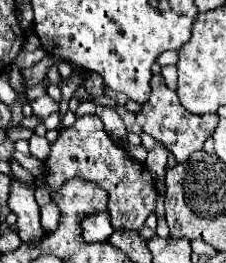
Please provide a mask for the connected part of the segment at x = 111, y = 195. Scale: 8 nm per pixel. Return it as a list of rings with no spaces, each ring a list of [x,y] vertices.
[[[96,114],[76,118],[72,128],[66,128],[58,134],[58,140],[52,144],[52,152],[44,162],[46,182],[52,190],[60,190],[68,180],[82,178],[92,182],[108,192],[108,214],[114,230],[140,230],[154,212],[158,192],[148,168],[132,160],[120,144],[112,142],[106,134],[102,120]]]

